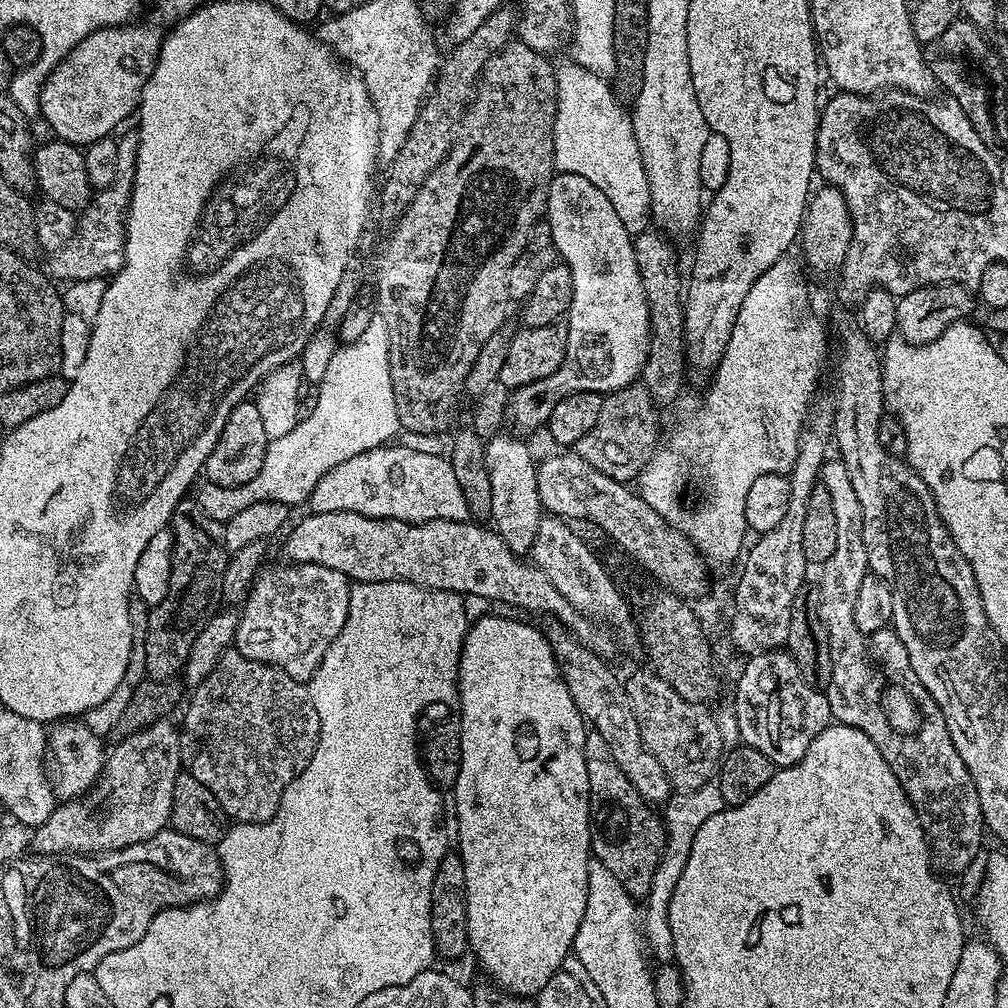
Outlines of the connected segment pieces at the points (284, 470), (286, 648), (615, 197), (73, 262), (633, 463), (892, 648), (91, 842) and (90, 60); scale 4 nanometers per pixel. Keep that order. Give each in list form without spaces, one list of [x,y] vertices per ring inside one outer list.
[[[383,318],[372,320],[356,342],[343,345],[331,358],[325,377],[315,389],[316,405],[305,420],[300,420],[300,387],[305,384],[299,359],[278,366],[278,370],[260,381],[254,402],[269,439],[262,470],[242,486],[223,488],[205,483],[194,499],[210,518],[229,520],[238,510],[254,506],[254,502],[304,504],[317,482],[334,466],[364,451],[387,445],[393,439],[391,436],[401,431],[390,378],[390,334]]]
[[[287,562],[281,563],[281,565],[281,568],[274,569],[269,576],[261,575],[251,591],[247,593],[242,604],[244,612],[239,613],[240,621],[236,627],[234,648],[246,658],[274,666],[278,670],[290,674],[290,678],[295,680],[308,682],[318,670],[326,650],[330,650],[330,642],[334,642],[334,638],[338,638],[338,630],[342,630],[342,626],[346,626],[352,584],[348,577],[330,566]]]
[[[571,59],[565,60],[555,65],[553,167],[559,172],[589,179],[609,199],[626,230],[635,236],[649,227],[652,199],[631,115],[623,109],[625,107],[617,99],[609,81],[599,79]]]
[[[135,131],[119,137],[116,146],[116,173],[105,188],[99,189],[79,213],[76,234],[66,248],[51,253],[47,257],[47,271],[57,281],[85,280],[103,276],[111,278],[124,264],[124,224],[128,220],[128,203],[132,197],[132,183],[136,169]]]
[[[642,382],[631,384],[617,392],[609,392],[604,396],[602,414],[598,414],[594,430],[590,430],[590,434],[577,442],[574,452],[610,478],[623,482],[635,481],[640,471],[650,463],[661,443],[660,420],[656,417],[656,411],[658,405]]]
[[[829,458],[820,468],[820,484],[830,494],[830,503],[834,509],[838,543],[834,545],[834,554],[819,565],[820,580],[818,591],[820,601],[815,615],[819,627],[828,636],[830,642],[830,682],[826,695],[830,702],[833,721],[854,726],[878,746],[878,754],[886,758],[890,770],[894,770],[894,778],[902,786],[906,798],[914,806],[918,814],[918,822],[922,826],[924,836],[928,839],[928,848],[932,852],[932,863],[937,873],[964,872],[976,860],[980,847],[984,844],[986,829],[982,806],[978,802],[978,790],[970,778],[970,770],[966,770],[966,762],[958,754],[954,742],[950,738],[950,730],[946,726],[946,718],[942,718],[942,710],[938,702],[918,682],[918,674],[910,666],[910,658],[906,654],[906,646],[895,638],[872,638],[867,644],[866,634],[858,630],[858,622],[854,622],[854,602],[858,599],[862,578],[870,574],[868,555],[866,554],[866,538],[862,534],[862,502],[858,502],[858,493],[850,482],[850,470],[838,458]]]
[[[165,718],[130,734],[125,740],[109,751],[104,763],[104,771],[98,781],[102,810],[92,816],[92,808],[87,799],[77,798],[57,803],[56,809],[33,831],[32,848],[42,856],[67,856],[69,854],[103,854],[117,852],[119,848],[134,846],[154,834],[165,831],[172,819],[174,806],[174,782],[182,775],[180,763],[180,733],[177,725]]]
[[[141,22],[121,24],[118,28],[100,28],[91,32],[70,54],[66,54],[41,86],[39,115],[67,144],[87,146],[103,136],[112,136],[115,128],[140,107],[140,95],[150,78],[160,53],[162,32]]]

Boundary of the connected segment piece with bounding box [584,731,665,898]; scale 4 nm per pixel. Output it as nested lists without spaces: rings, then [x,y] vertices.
[[[589,731],[584,738],[586,778],[590,778],[588,815],[592,817],[592,856],[622,882],[632,897],[644,898],[651,890],[659,858],[665,842],[665,821],[652,816],[653,805],[642,799],[638,790],[622,774],[622,766],[614,762],[606,742],[596,732]]]

